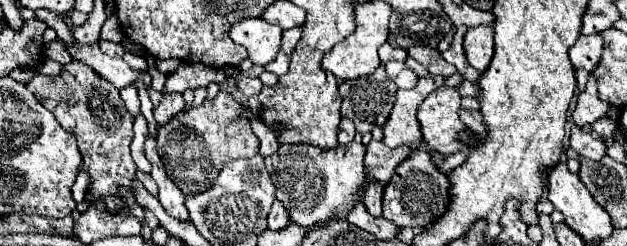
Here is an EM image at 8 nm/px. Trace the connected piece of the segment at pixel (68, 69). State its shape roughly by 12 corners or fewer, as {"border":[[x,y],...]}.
{"border":[[80,61],[26,87],[74,133],[84,199],[134,191],[134,117]]}

